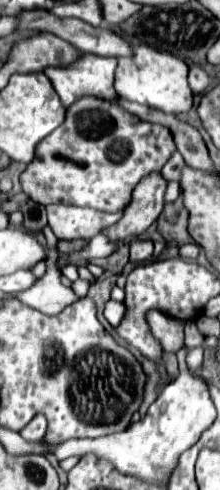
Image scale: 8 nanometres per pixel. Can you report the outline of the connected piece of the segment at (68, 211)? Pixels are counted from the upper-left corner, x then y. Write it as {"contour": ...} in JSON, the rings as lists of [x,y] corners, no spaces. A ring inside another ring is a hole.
{"contour":[[[65,204],[47,206],[47,218],[53,234],[65,240],[75,240],[75,238],[91,240],[93,236],[101,234],[105,228],[117,224],[121,216],[123,210],[109,214],[93,208],[79,208],[79,206],[65,206]]]}

